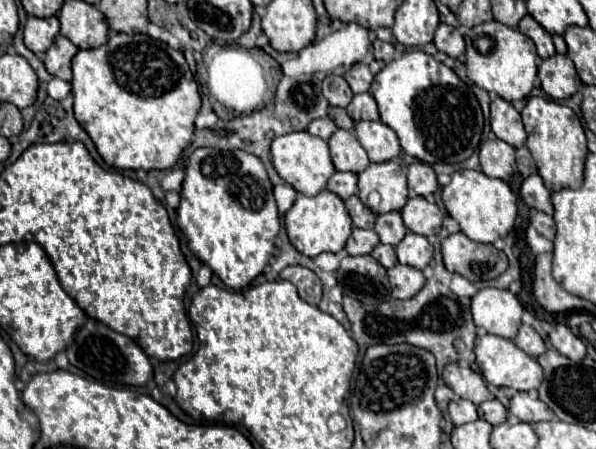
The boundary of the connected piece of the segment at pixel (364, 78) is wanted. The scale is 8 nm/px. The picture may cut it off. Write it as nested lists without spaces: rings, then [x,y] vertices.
[[[355,63],[345,73],[345,79],[347,79],[349,87],[353,89],[353,93],[363,93],[363,91],[369,91],[369,87],[373,83],[373,73],[369,71],[369,67],[365,63]]]

